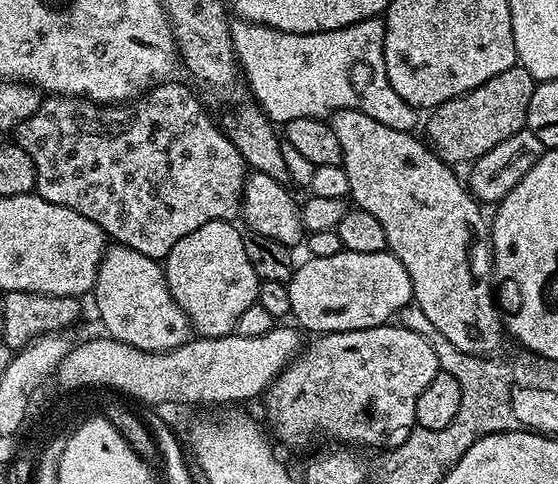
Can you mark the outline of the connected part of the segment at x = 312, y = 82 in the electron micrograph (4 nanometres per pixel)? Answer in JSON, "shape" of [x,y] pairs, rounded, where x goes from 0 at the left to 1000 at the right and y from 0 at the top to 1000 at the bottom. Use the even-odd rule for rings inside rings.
{"shape":[[[681,33],[577,68],[516,68],[505,60],[487,60],[482,52],[461,52],[453,43],[430,39],[412,41],[410,54],[425,124],[453,188],[452,207],[466,217],[484,252],[509,254],[545,242],[582,246],[606,225],[634,225],[651,229],[651,238],[665,238],[665,246],[686,254],[686,262],[708,262],[708,271],[731,275],[746,269],[746,258],[749,264],[749,227],[715,205],[715,196],[708,196],[708,180],[701,180],[694,163],[690,45]]]}

